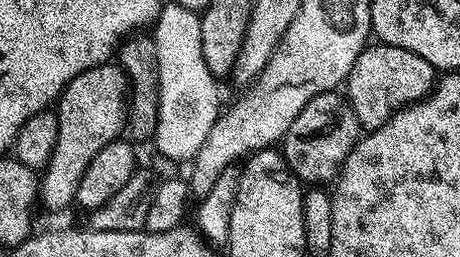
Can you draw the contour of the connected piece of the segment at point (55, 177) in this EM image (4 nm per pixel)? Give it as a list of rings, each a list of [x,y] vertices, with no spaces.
[[[104,62],[90,70],[84,70],[57,99],[55,103],[59,120],[59,140],[51,160],[39,178],[39,198],[49,210],[61,210],[73,206],[77,197],[79,180],[87,172],[87,164],[95,160],[99,148],[118,141],[127,126],[127,79],[120,65]]]

